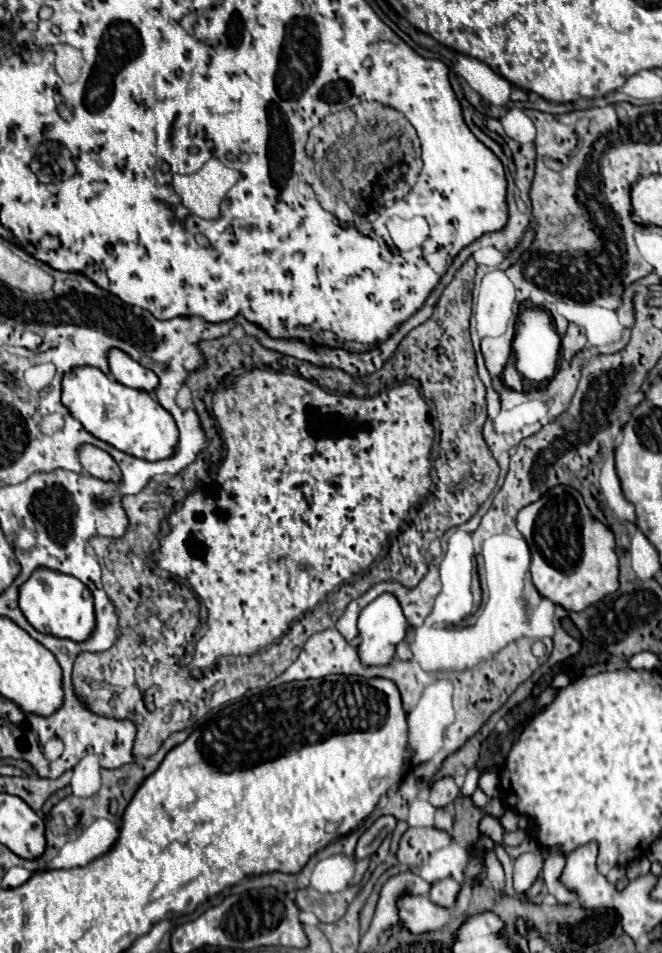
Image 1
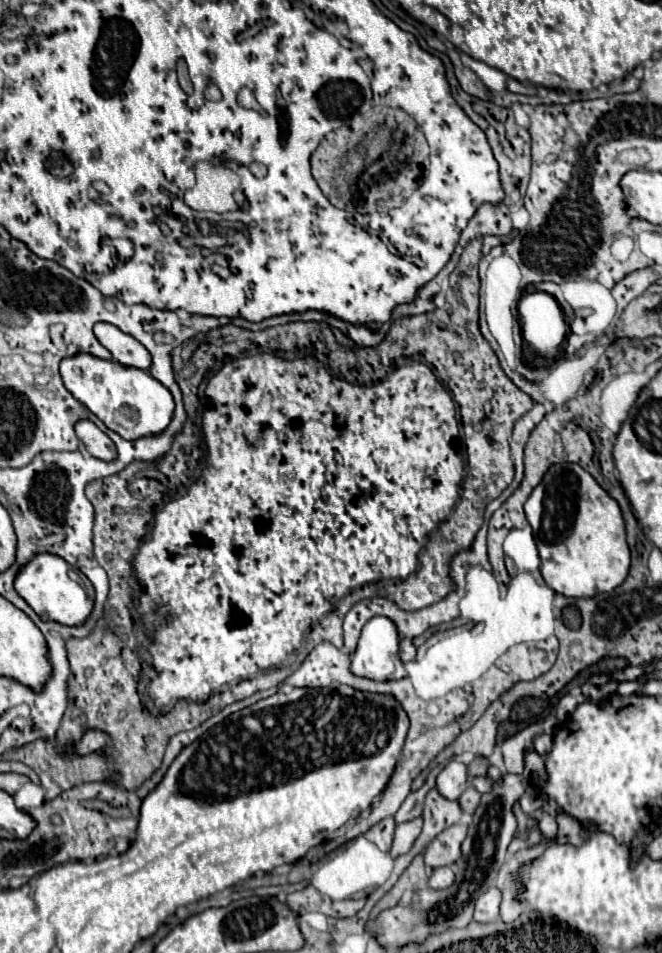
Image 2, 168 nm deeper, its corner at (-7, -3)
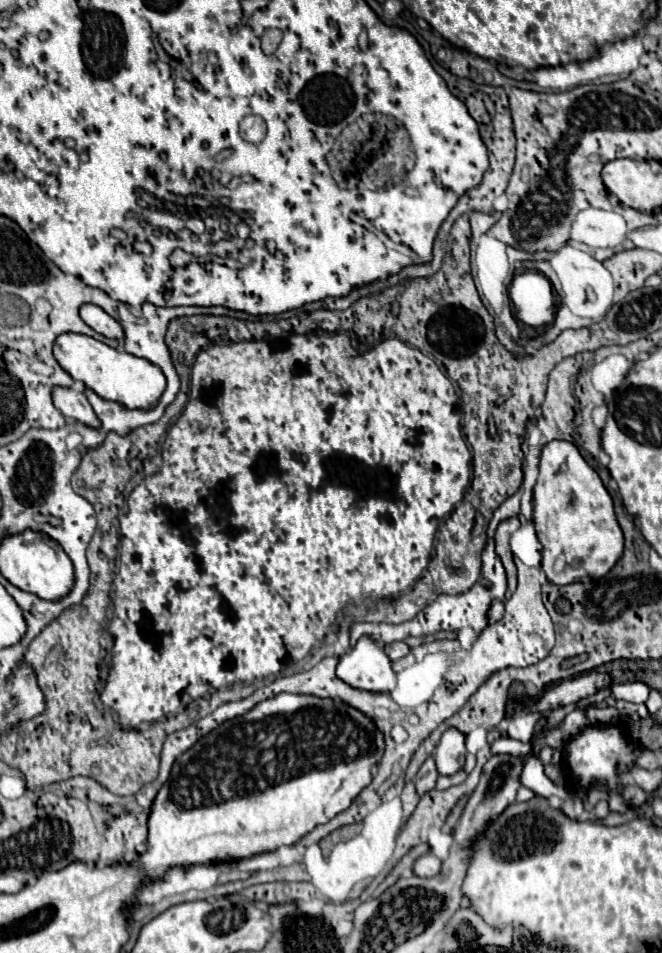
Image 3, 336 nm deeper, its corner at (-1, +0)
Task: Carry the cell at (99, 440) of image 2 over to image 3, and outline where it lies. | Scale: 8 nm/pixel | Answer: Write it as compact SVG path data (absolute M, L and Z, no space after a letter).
M52 388L52 400L54 406L66 416L66 418L76 418L78 422L84 422L92 428L100 426L90 402L86 400L84 392L78 392L74 388Z

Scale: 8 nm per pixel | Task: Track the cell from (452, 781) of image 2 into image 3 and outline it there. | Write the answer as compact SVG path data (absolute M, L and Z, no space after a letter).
M448 728L442 734L442 738L436 746L436 752L434 752L438 772L444 776L458 772L464 766L464 754L466 754L464 734L456 728Z

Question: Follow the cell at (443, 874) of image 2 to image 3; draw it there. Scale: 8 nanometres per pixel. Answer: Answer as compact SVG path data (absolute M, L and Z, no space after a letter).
M424 854L414 862L414 874L422 876L422 878L430 878L440 872L440 866L442 866L442 862L434 854Z

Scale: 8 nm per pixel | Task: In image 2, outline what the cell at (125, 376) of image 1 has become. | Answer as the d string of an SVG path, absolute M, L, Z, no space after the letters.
M96 323L94 335L124 367L138 367L142 371L150 371L150 353L134 337L122 333L110 323Z

